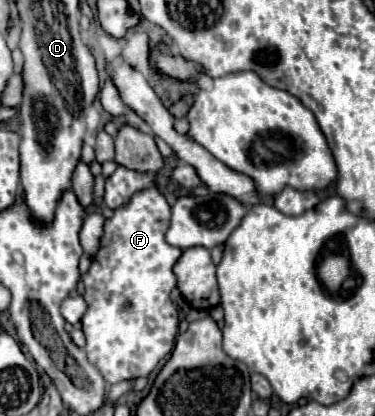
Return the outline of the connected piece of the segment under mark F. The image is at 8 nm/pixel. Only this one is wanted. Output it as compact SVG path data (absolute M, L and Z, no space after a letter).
M154 187L154 191L138 191L126 207L114 211L112 219L104 223L104 235L100 239L100 249L92 259L90 271L84 275L84 295L88 301L88 311L82 317L82 331L86 333L86 355L90 363L100 371L108 385L122 379L148 377L162 359L166 359L174 347L178 335L178 309L170 301L170 291L176 287L172 273L182 249L166 241L166 231L170 225L170 205L164 195Z

